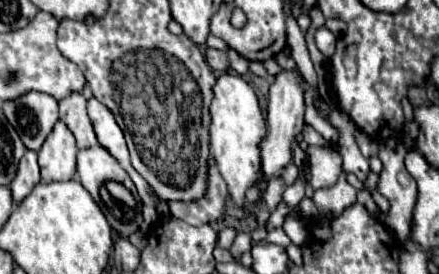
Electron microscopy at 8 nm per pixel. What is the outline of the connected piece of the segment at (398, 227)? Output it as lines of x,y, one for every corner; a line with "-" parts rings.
383,144
379,146
379,158
383,162
383,172
379,174
377,190
389,200
391,208
379,216
379,220
405,242
411,232
411,212
417,200
417,184
413,176
405,170
403,158
407,150
403,144

